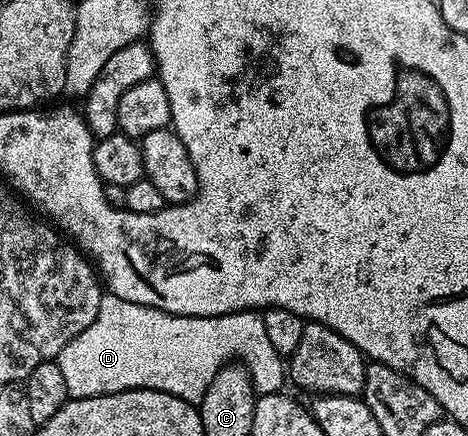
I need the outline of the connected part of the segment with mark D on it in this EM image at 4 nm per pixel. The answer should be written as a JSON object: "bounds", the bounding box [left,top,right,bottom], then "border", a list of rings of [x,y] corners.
{"bounds":[54,293,286,405],"border":[[[111,293],[101,294],[98,317],[94,317],[91,325],[78,333],[74,341],[66,344],[54,361],[58,369],[62,369],[66,389],[73,399],[150,389],[170,393],[182,401],[196,405],[206,393],[210,381],[214,381],[216,374],[233,361],[239,361],[247,367],[257,396],[277,394],[283,388],[280,386],[286,383],[285,356],[280,355],[268,340],[264,317],[259,310],[235,311],[218,317],[171,315],[162,309],[138,305],[134,301],[122,301],[122,297]]]}

